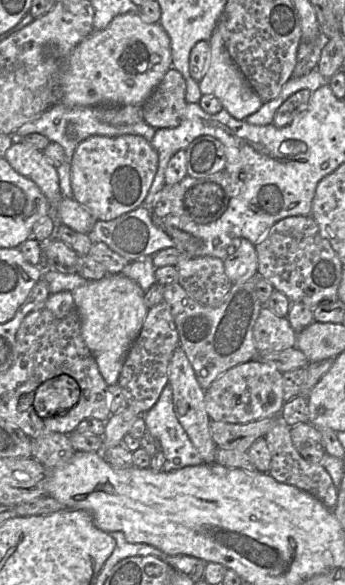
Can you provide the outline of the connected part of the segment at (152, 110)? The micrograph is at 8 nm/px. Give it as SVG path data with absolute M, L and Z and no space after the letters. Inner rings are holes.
M170 68L150 97L143 103L143 120L154 129L174 128L178 126L187 108L185 98L186 82L175 68Z

